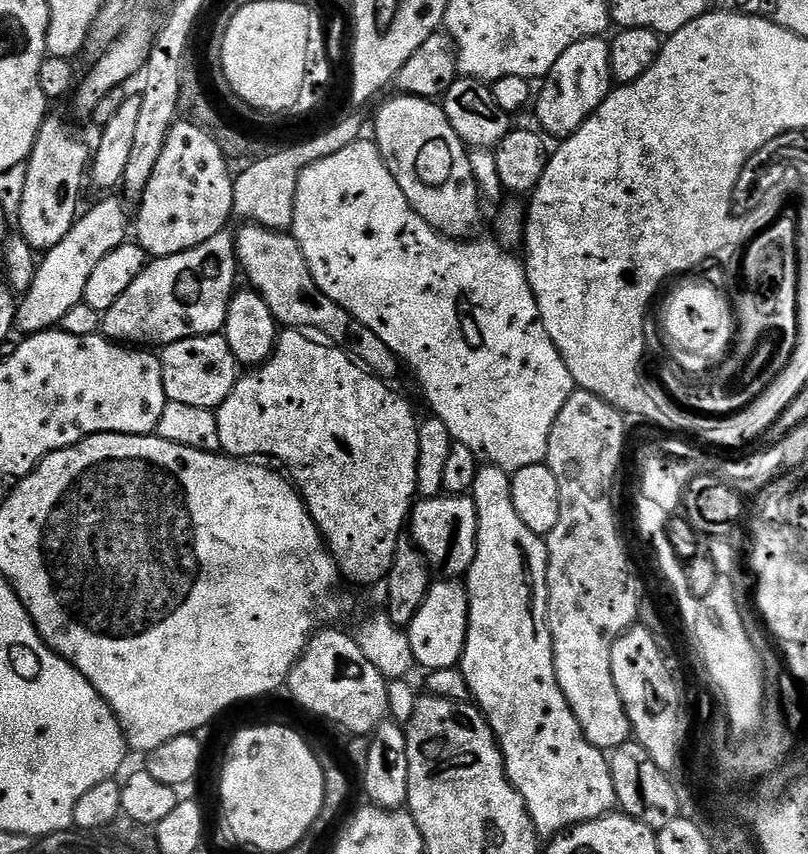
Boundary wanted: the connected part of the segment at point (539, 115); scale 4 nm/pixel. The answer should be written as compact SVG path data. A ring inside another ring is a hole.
M591 36L582 42L574 42L558 62L543 77L540 97L535 97L536 120L549 139L559 142L571 137L602 106L612 91L614 81L610 66L609 41L600 36Z

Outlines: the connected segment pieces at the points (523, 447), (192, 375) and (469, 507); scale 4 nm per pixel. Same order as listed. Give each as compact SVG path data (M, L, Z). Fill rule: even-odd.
M367 138L354 141L350 146L346 146L346 150L338 150L338 154L323 156L300 171L300 177L296 179L296 197L290 232L296 237L298 246L302 250L306 266L312 275L312 283L333 304L343 308L355 323L357 320L364 330L378 337L397 358L403 363L405 360L416 371L416 376L424 387L424 396L432 403L433 410L431 411L445 424L451 439L459 447L468 448L473 454L481 452L488 459L485 461L489 465L501 468L503 472L509 474L522 470L526 466L545 463L550 430L562 406L573 394L574 381L566 362L560 357L560 352L554 346L543 322L540 321L540 311L528 281L528 273L521 261L519 264L514 257L504 253L507 251L503 247L495 243L492 245L488 240L468 238L461 242L456 238L445 239L441 236L412 209L412 204L404 197L398 182L393 178L392 171L388 169L388 165L376 151L375 143Z
M223 334L191 336L163 345L159 357L164 394L173 404L215 410L232 393L238 379L238 365Z
M441 494L435 498L419 499L409 513L406 536L425 559L429 571L441 579L461 579L476 557L476 531L480 517L476 514L476 501L462 494Z

